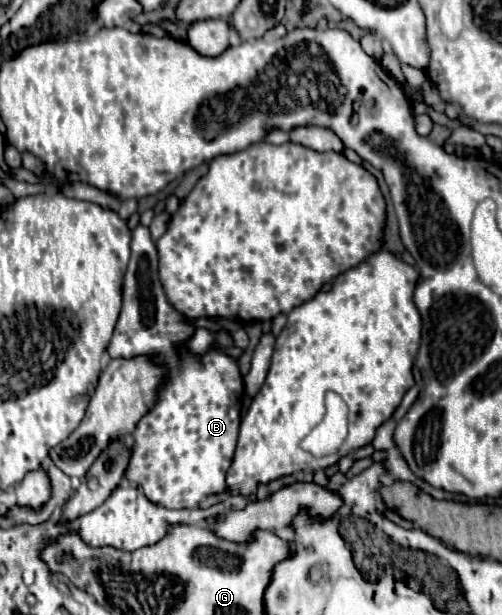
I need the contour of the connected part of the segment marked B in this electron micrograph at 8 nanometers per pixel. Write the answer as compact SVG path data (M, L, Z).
M137 226L133 230L131 240L131 260L123 280L123 308L119 320L115 324L113 338L107 346L111 358L131 358L131 356L149 356L153 364L165 366L165 376L157 388L157 398L153 408L139 420L133 430L135 444L131 446L131 460L125 472L125 478L135 482L143 494L163 508L197 508L201 498L209 494L221 494L225 488L225 474L231 466L237 432L241 422L241 406L243 406L243 376L239 372L237 358L225 354L221 348L209 348L205 354L195 356L185 348L189 338L193 336L195 326L187 322L187 318L177 312L165 298L165 292L157 274L157 248L151 240L149 228Z

